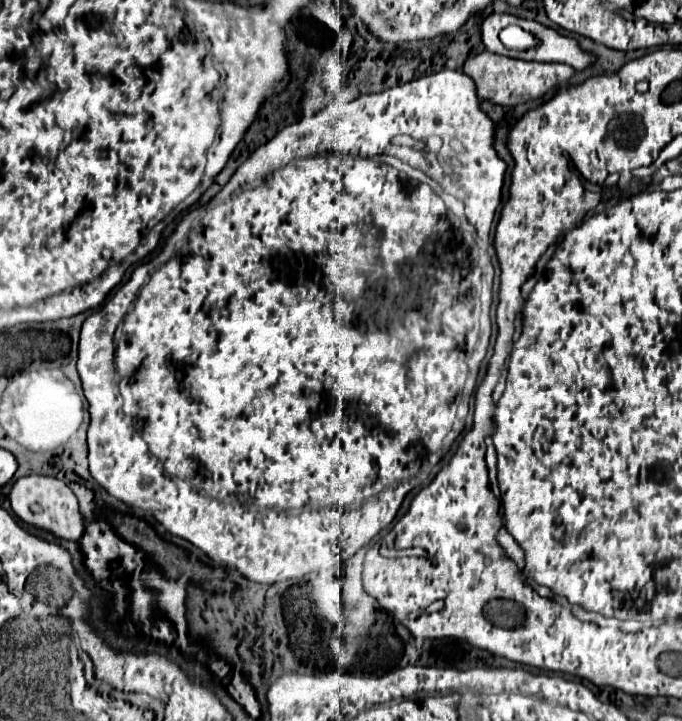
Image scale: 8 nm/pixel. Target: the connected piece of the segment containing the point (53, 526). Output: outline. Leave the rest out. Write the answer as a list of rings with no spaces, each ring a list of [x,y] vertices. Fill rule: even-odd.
[[[43,475],[21,477],[13,485],[13,489],[9,493],[9,501],[11,501],[13,511],[19,515],[19,519],[23,519],[25,523],[31,523],[39,529],[47,529],[61,539],[79,541],[81,535],[85,533],[85,519],[79,511],[79,501],[77,501],[75,493],[63,481],[59,481],[55,477],[43,477]]]

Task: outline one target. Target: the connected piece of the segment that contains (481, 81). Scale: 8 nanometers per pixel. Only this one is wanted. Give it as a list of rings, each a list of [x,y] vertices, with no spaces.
[[[479,53],[475,57],[469,57],[463,65],[463,73],[467,73],[475,85],[477,95],[481,99],[489,99],[499,105],[517,105],[531,99],[541,99],[545,93],[555,91],[571,81],[571,77],[577,73],[573,67],[565,63],[539,63],[539,61],[523,61],[523,59],[511,59],[495,53]]]

